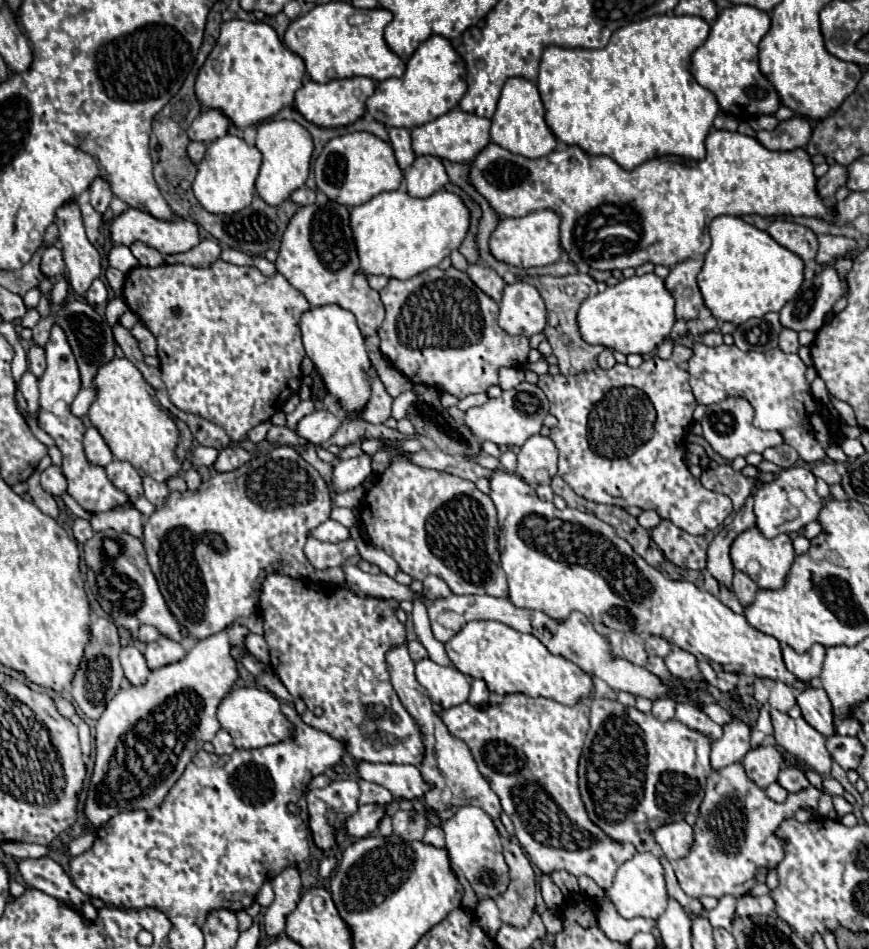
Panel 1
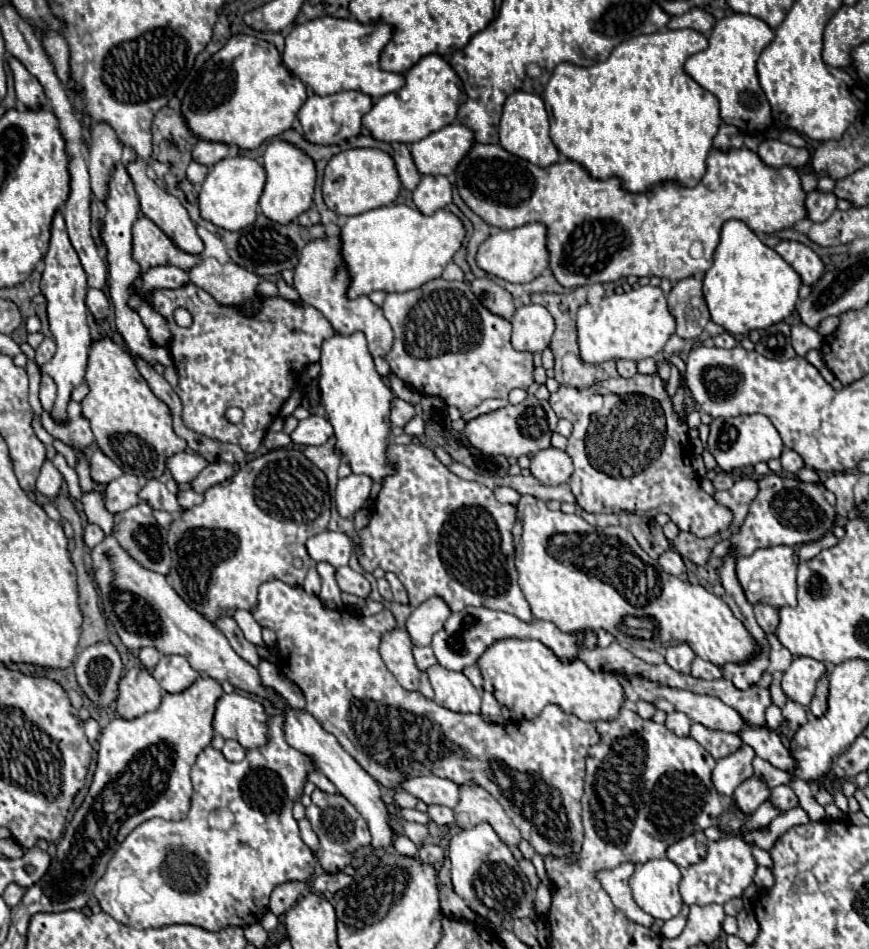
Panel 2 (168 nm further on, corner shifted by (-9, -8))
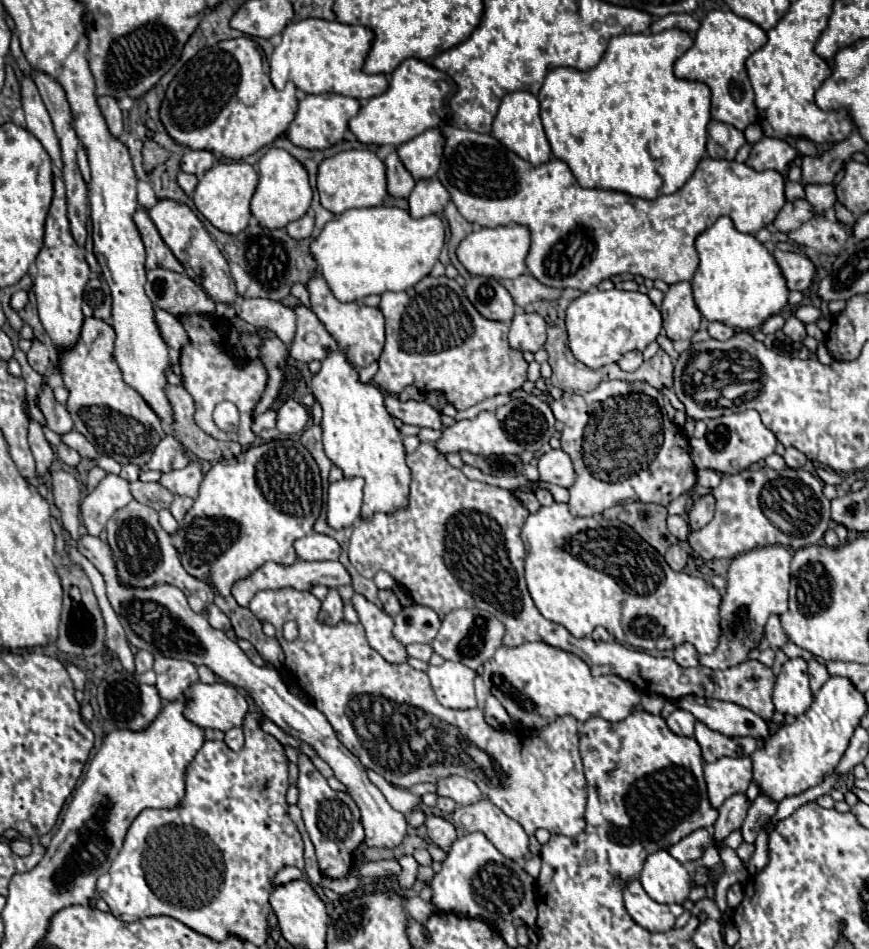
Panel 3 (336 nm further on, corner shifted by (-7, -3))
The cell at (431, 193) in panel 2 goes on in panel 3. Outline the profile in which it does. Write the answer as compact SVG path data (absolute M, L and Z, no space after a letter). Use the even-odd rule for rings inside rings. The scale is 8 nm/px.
M423 179L415 183L409 195L409 213L419 219L441 213L449 203L449 191L437 179Z

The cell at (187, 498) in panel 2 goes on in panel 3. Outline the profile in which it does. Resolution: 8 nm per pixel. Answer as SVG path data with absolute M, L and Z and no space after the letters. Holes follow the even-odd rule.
M177 495L177 497L173 499L169 511L171 511L173 517L181 523L181 519L183 519L185 513L191 509L191 505L193 505L193 499L191 499L191 497L179 497L179 495Z

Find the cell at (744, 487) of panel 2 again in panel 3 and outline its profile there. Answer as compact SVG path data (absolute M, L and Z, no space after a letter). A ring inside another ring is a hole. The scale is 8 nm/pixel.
M703 495L695 501L693 509L689 509L689 527L691 529L701 529L705 527L705 523L709 523L709 519L713 519L713 497L711 495Z

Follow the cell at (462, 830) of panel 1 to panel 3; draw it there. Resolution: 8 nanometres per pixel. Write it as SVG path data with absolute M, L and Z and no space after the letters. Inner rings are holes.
M467 833L453 843L451 853L443 861L443 869L429 881L431 903L445 913L483 919L523 919L527 927L537 931L535 879L525 873L515 861L505 859L489 839L481 833Z

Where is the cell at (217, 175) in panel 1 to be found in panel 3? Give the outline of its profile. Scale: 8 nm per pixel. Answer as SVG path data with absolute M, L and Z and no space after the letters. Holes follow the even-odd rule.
M243 161L217 163L197 183L195 193L193 193L193 203L195 203L197 211L205 219L209 219L219 231L225 231L229 235L237 235L247 227L247 223L251 219L249 201L251 201L251 197L255 193L257 179L259 179L259 175L249 163L243 163Z

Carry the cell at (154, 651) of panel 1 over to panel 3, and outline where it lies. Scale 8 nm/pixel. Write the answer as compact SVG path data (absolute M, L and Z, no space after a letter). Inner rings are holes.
M157 657L153 671L157 673L157 691L161 699L167 701L179 699L193 683L199 681L195 665L183 659Z

